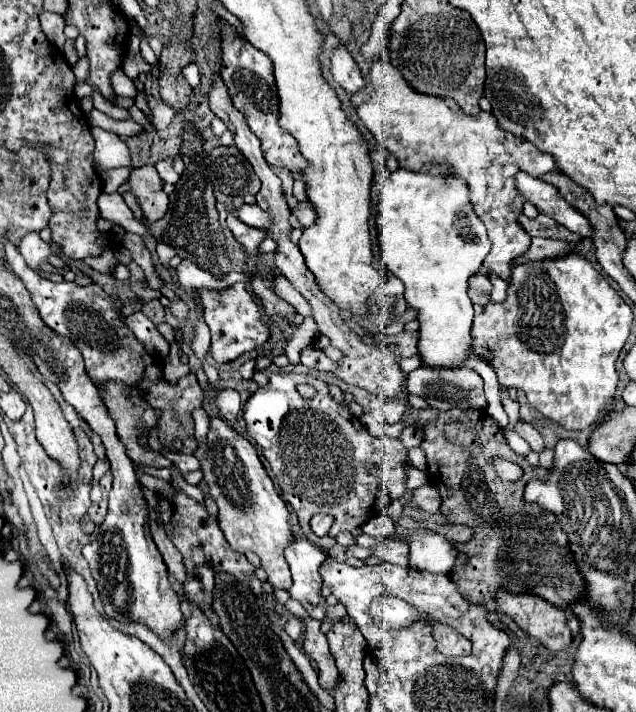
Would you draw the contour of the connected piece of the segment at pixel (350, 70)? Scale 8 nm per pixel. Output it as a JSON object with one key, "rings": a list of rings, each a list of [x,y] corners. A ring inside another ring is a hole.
{"rings":[[[338,46],[334,50],[334,54],[330,56],[330,72],[332,72],[332,78],[348,94],[354,94],[364,86],[364,74],[362,74],[360,66],[354,62],[350,52],[346,48],[342,48],[342,46]]]}

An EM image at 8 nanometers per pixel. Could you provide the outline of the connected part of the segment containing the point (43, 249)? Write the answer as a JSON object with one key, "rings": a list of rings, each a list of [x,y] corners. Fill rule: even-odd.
{"rings":[[[32,232],[32,234],[24,236],[24,240],[20,242],[18,250],[20,250],[20,254],[22,254],[24,260],[26,260],[26,264],[28,264],[32,270],[36,270],[36,272],[46,272],[46,270],[42,268],[42,264],[48,262],[52,250],[50,250],[50,246],[48,246],[38,234]]]}

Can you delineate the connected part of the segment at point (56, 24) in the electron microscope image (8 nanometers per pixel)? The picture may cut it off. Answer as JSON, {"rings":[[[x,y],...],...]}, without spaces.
{"rings":[[[40,12],[40,24],[42,24],[42,32],[46,34],[46,38],[56,46],[56,48],[62,48],[64,46],[64,18],[60,14],[54,14],[54,12]]]}

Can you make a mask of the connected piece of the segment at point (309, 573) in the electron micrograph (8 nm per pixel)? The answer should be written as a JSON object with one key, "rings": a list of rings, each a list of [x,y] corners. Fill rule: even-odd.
{"rings":[[[296,536],[284,554],[290,564],[290,572],[294,580],[292,588],[288,590],[290,596],[298,600],[310,616],[314,616],[316,620],[324,620],[328,614],[326,600],[320,594],[322,588],[320,566],[324,562],[324,552],[318,550],[308,540]]]}

